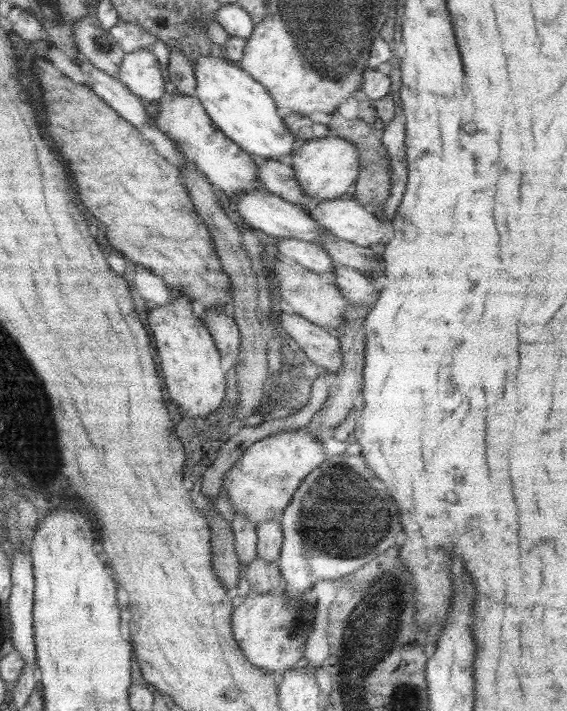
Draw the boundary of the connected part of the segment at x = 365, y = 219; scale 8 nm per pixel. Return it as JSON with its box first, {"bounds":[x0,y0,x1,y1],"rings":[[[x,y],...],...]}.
{"bounds":[308,198,381,247],"rings":[[[352,198],[318,202],[308,214],[328,234],[361,247],[375,247],[381,243],[380,216],[370,214]]]}

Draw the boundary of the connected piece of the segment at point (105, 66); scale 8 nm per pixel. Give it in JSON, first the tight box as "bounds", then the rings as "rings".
{"bounds":[71,16,124,79],"rings":[[[86,16],[73,24],[71,37],[80,56],[97,70],[117,79],[117,68],[124,52],[107,30],[97,27],[96,22]]]}

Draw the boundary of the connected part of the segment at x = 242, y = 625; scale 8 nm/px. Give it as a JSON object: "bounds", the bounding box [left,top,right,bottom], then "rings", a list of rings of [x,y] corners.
{"bounds":[231,590,315,674],"rings":[[[279,590],[251,593],[231,611],[231,634],[247,662],[271,674],[282,674],[303,658],[313,614],[315,605],[311,596],[287,601],[285,593]]]}

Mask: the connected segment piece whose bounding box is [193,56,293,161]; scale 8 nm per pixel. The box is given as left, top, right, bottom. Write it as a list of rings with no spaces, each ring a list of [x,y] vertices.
[[[199,56],[193,64],[195,75],[194,97],[219,132],[235,142],[244,152],[258,160],[281,160],[293,149],[293,134],[283,125],[282,116],[275,108],[271,95],[255,82],[237,63],[222,57]]]

